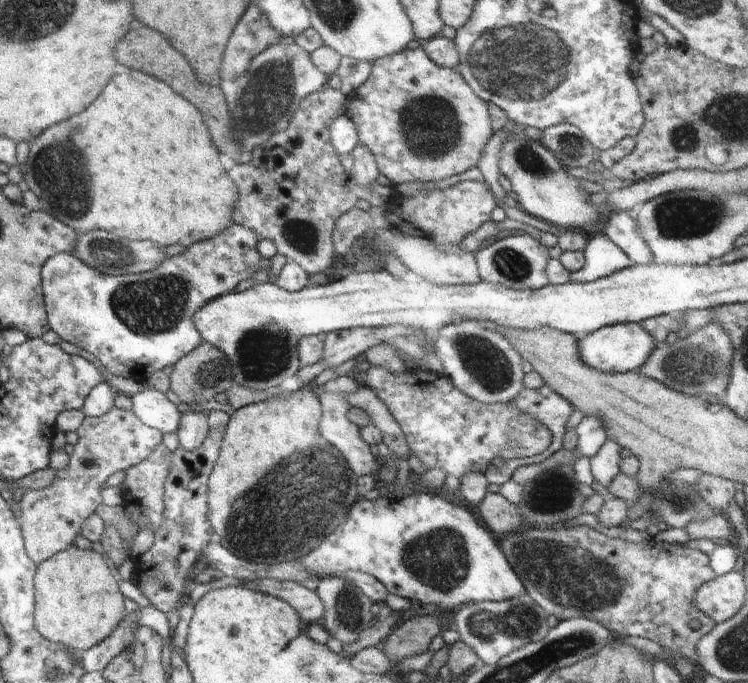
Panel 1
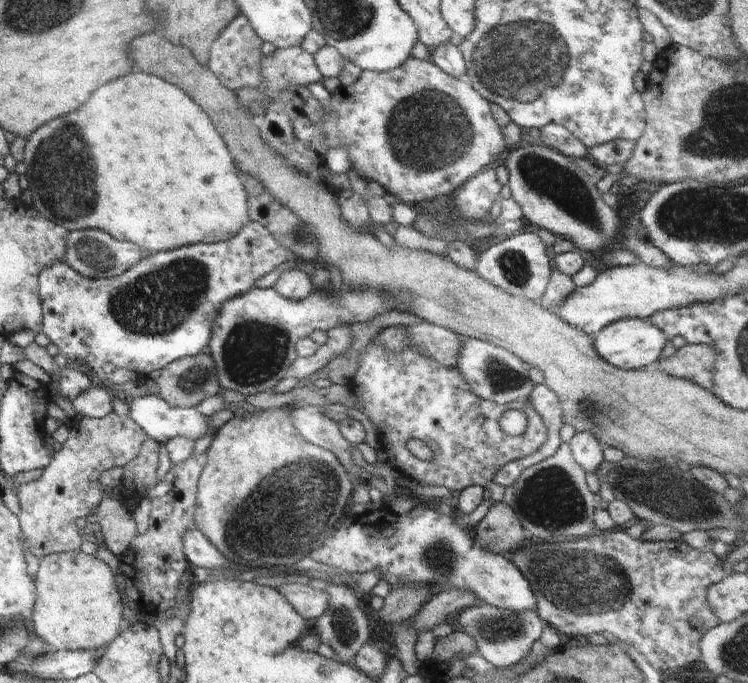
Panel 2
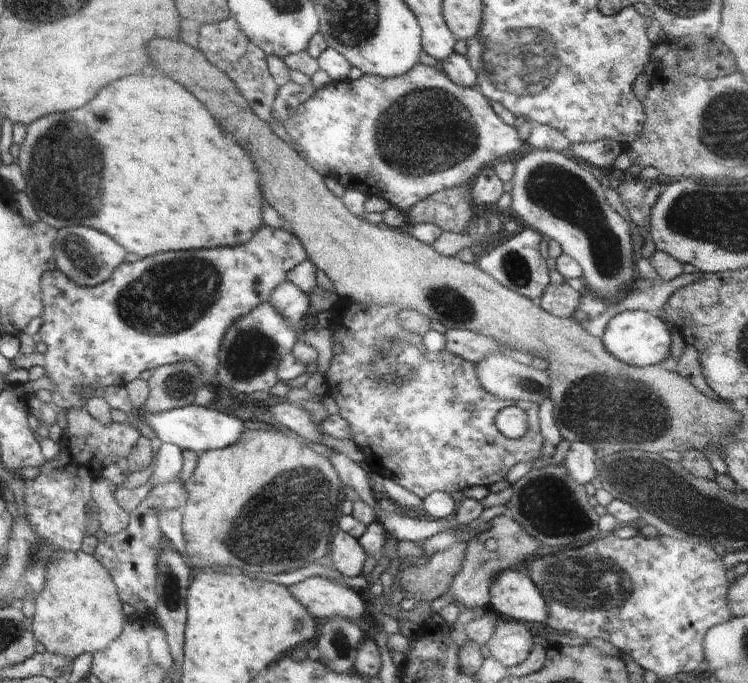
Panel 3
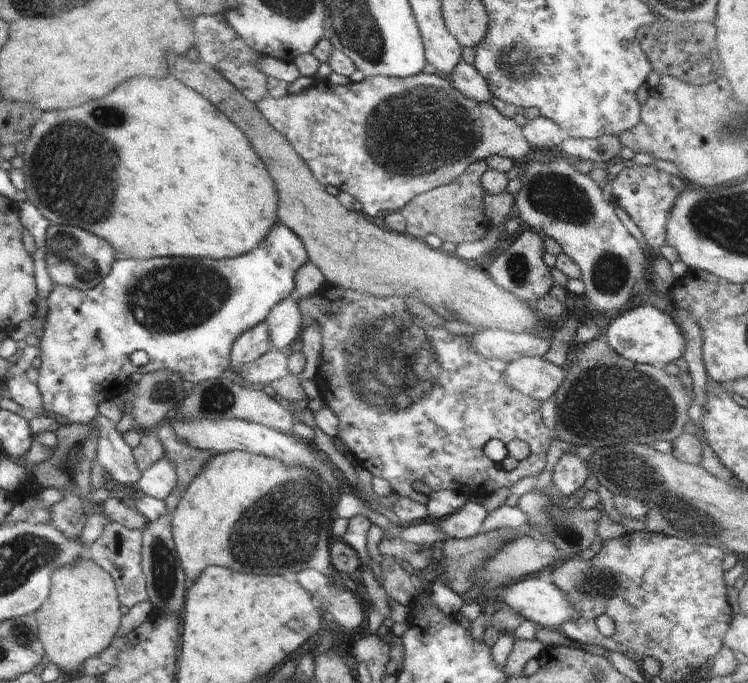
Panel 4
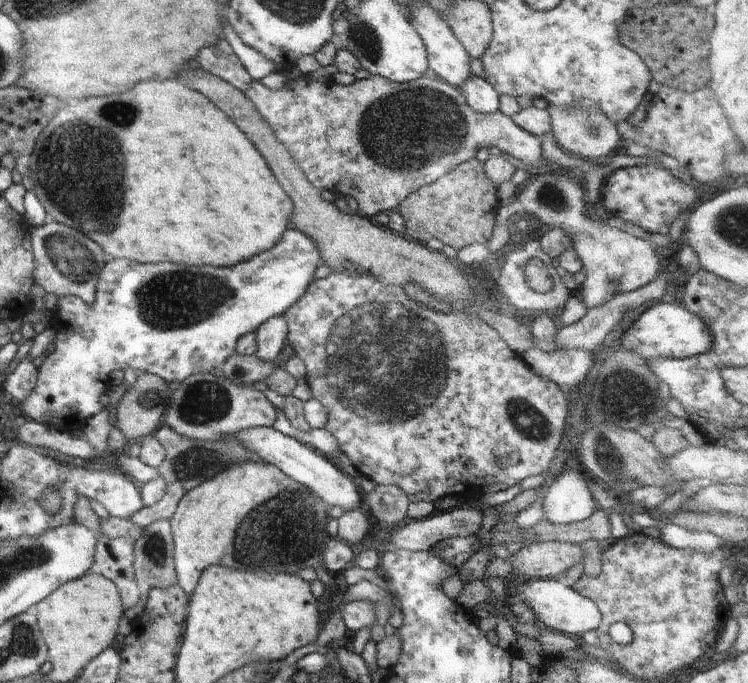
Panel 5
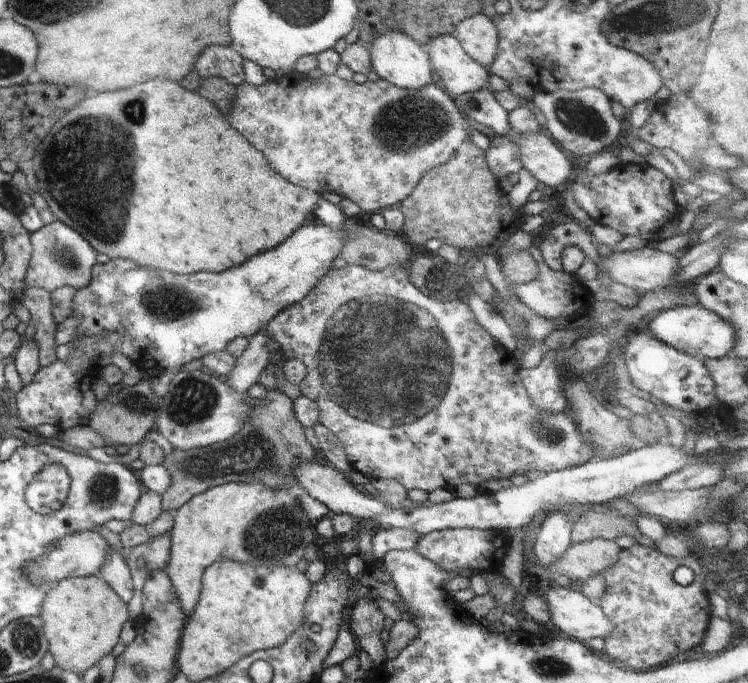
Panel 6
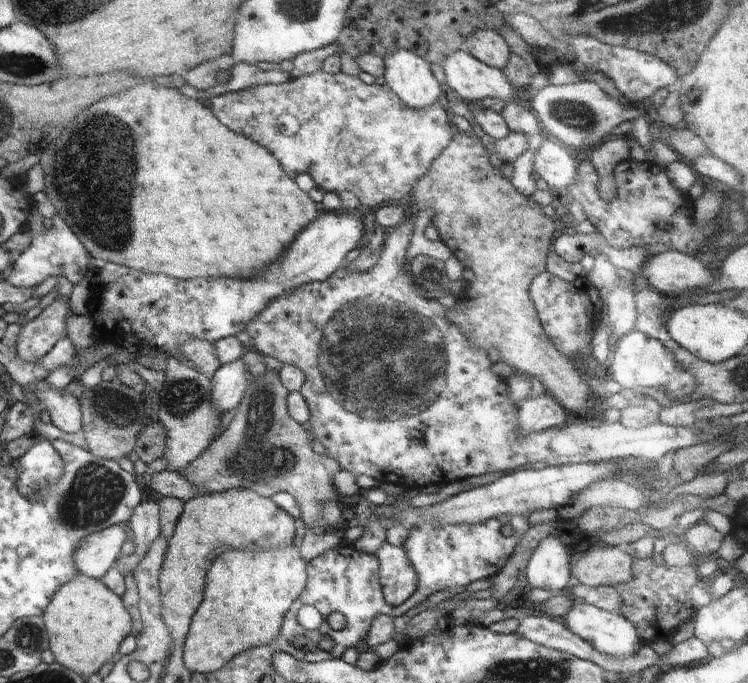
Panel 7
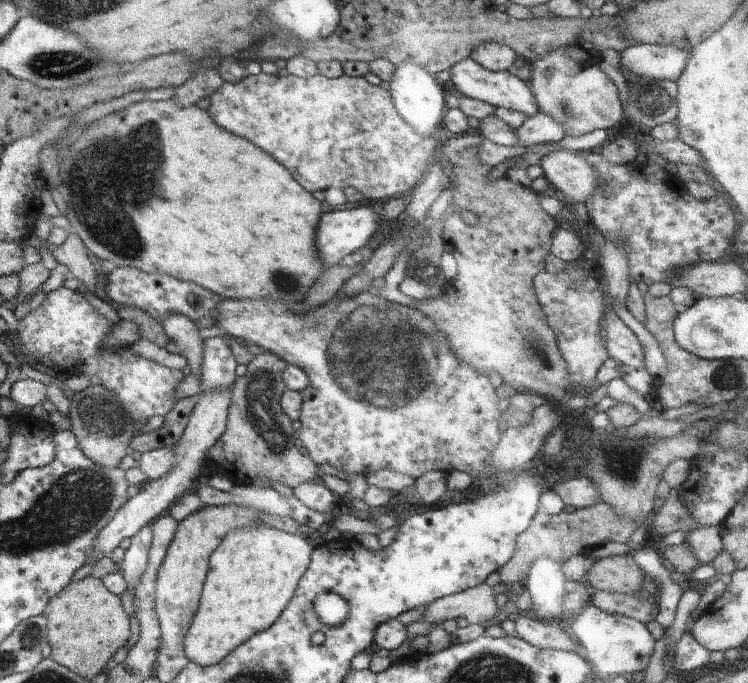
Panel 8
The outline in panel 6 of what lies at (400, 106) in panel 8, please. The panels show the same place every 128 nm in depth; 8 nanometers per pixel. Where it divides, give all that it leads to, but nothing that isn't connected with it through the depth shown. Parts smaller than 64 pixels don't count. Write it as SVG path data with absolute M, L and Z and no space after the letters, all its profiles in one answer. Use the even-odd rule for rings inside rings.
M386 30L384 36L372 38L367 43L367 47L370 58L372 58L372 70L378 74L380 79L387 80L394 84L396 88L414 92L414 90L420 90L420 88L424 89L426 84L434 82L434 70L431 67L428 53L423 50L418 42L414 42L404 32Z

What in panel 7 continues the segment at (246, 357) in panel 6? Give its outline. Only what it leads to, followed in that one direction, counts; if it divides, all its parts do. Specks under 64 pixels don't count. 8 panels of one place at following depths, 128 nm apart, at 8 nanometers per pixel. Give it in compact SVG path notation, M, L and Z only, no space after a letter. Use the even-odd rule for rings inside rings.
M238 358L230 364L220 365L220 368L213 374L211 380L214 402L212 404L218 414L224 415L237 408L248 386L248 378L246 378L248 373L244 360Z

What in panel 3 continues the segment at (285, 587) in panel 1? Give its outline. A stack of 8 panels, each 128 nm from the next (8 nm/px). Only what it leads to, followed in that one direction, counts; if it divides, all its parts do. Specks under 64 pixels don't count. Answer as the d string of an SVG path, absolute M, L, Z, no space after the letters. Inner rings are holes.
M312 576L288 588L316 619L338 618L354 621L365 614L366 600L363 593L344 588L326 577Z

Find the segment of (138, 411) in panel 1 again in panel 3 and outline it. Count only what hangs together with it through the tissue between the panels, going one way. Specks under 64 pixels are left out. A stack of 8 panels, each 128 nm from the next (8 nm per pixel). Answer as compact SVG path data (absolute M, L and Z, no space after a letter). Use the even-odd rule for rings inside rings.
M185 405L162 413L150 413L142 408L140 418L154 430L155 436L162 443L174 444L180 448L180 451L190 450L197 458L204 452L234 445L243 431L247 430L243 424L244 421L239 420L236 416L197 405Z

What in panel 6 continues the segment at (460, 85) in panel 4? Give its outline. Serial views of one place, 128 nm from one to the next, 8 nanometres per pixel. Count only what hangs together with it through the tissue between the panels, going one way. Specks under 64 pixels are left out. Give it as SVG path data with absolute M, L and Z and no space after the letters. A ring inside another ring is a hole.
M488 85L482 90L457 95L454 102L464 116L490 128L500 138L508 132L508 113L494 98L494 92Z

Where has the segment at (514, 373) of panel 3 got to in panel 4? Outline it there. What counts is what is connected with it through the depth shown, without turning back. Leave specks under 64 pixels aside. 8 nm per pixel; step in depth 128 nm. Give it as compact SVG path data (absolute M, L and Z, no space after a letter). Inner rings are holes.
M521 357L505 369L507 385L541 404L556 393L566 376L563 366L555 366L541 357Z

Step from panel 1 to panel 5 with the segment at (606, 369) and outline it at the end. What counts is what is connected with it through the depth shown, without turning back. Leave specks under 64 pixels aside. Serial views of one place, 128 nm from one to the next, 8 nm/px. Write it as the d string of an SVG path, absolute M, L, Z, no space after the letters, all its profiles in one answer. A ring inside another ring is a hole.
M662 300L640 312L634 326L624 334L624 346L632 348L632 352L638 352L646 360L683 359L708 354L712 348L712 334L696 314L677 303L668 304Z

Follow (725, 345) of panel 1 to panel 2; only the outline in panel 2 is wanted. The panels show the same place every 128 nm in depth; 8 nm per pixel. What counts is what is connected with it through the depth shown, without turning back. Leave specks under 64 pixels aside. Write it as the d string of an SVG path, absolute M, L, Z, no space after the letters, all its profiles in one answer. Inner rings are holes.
M686 343L669 358L662 358L657 366L671 376L685 379L711 391L711 372L715 364L715 353L712 348L701 343Z

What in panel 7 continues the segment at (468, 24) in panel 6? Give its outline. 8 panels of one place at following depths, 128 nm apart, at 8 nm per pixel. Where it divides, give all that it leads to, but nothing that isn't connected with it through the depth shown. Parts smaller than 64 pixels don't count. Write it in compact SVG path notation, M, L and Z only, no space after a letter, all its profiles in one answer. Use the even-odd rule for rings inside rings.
M476 28L464 40L463 49L481 63L500 69L506 66L511 54L506 40L496 30Z

